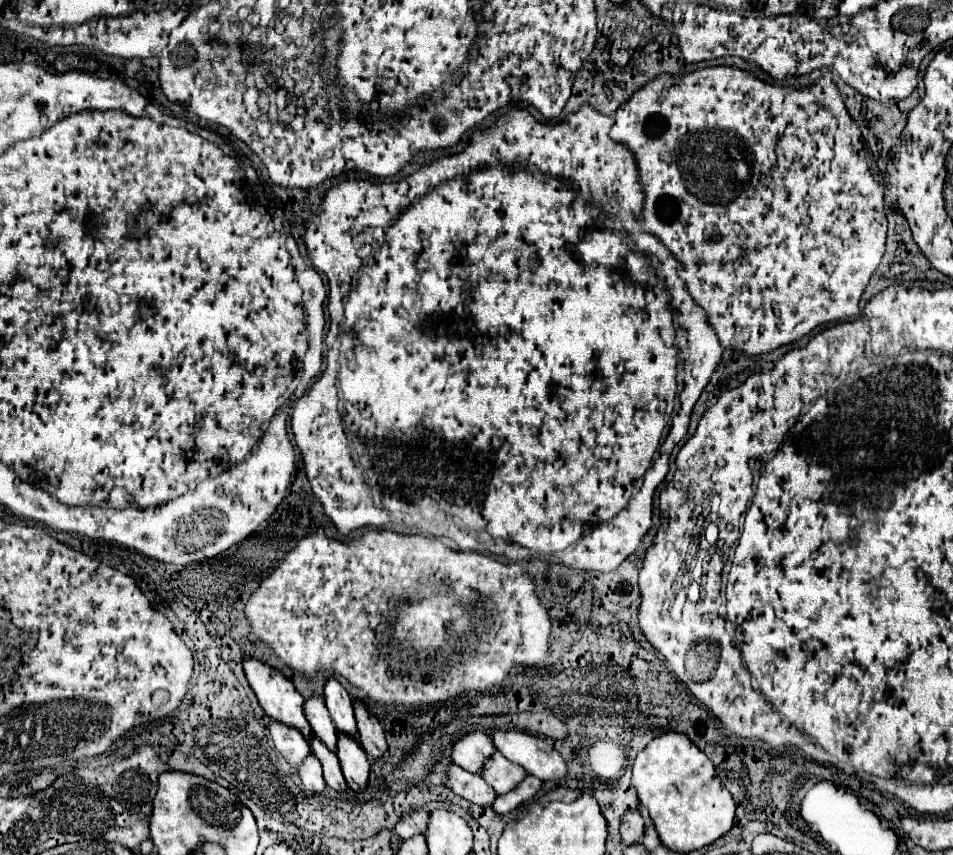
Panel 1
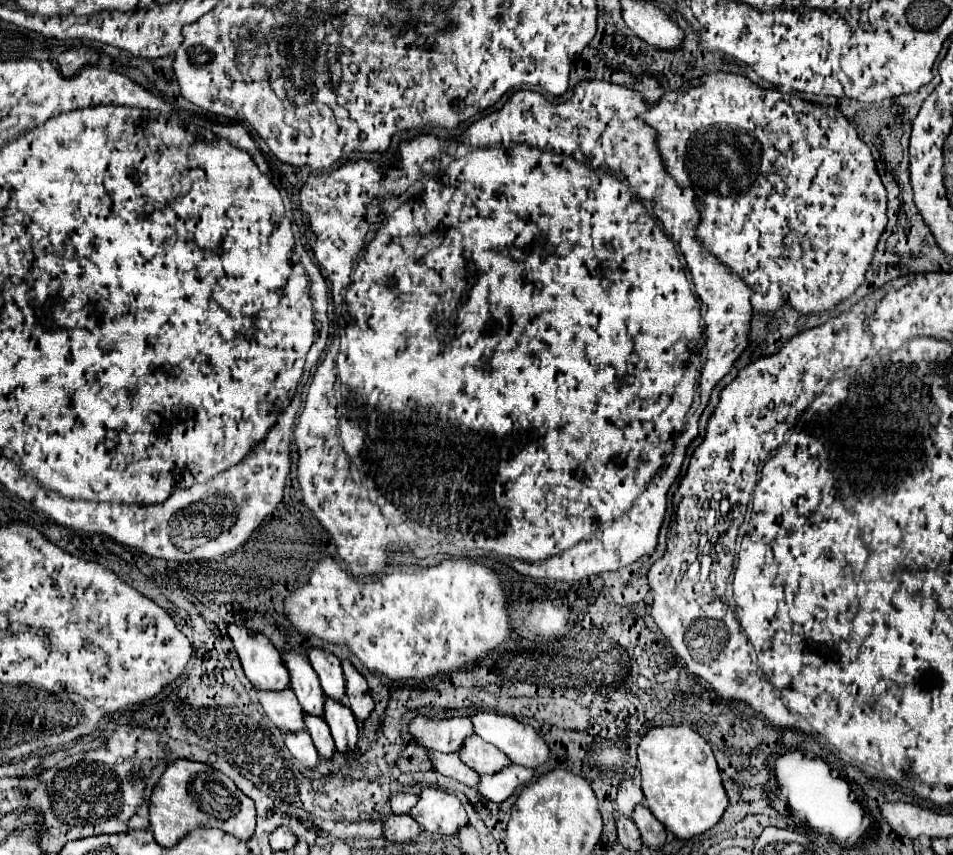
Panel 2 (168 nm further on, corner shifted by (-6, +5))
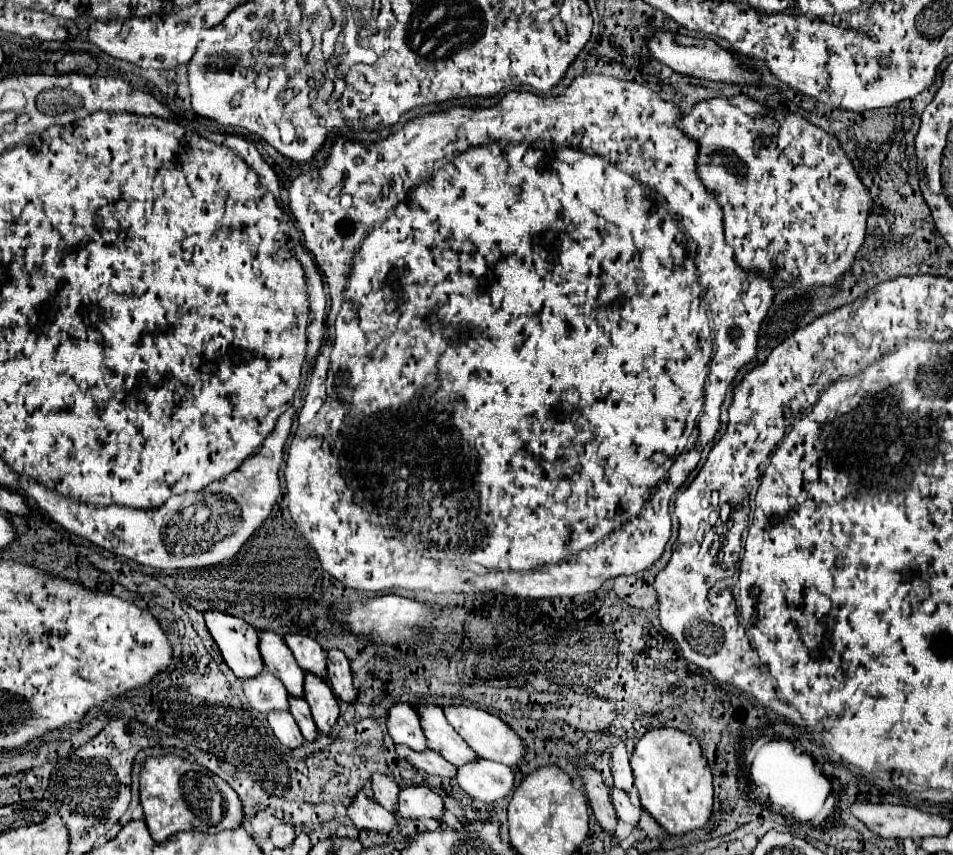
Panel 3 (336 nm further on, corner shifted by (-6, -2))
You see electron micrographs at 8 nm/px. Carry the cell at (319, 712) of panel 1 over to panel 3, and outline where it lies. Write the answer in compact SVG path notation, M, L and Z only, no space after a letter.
M258 631L258 651L268 671L272 671L284 685L286 691L294 697L302 697L304 691L304 673L298 669L290 649L284 645L282 637L274 631Z

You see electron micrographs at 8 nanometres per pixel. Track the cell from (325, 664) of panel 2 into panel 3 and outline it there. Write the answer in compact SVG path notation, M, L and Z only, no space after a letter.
M286 633L284 643L290 647L296 663L304 671L326 679L326 653L314 639L300 633Z

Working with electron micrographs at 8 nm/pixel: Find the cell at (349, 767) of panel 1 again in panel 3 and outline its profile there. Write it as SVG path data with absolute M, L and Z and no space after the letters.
M304 675L304 699L310 705L312 719L322 733L330 733L332 725L340 715L340 705L336 703L334 691L326 681L318 681L318 677Z

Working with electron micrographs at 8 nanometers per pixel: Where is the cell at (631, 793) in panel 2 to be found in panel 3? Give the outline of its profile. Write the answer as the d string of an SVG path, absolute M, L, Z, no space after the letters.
M618 743L614 747L612 757L610 757L610 771L612 771L612 777L614 777L614 785L618 789L628 791L634 785L634 775L632 775L632 769L630 769L626 743Z

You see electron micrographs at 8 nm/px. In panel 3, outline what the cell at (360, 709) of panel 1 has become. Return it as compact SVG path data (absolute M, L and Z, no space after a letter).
M340 649L326 651L326 669L328 669L328 683L332 691L342 701L354 703L358 691L352 687L352 671L350 671L346 655Z

